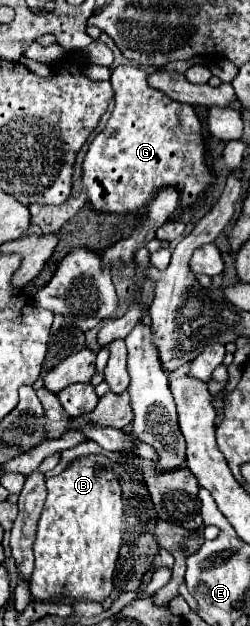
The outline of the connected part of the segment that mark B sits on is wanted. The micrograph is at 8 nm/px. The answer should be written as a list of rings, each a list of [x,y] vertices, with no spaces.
[[[86,455],[76,459],[72,465],[68,465],[58,477],[46,479],[46,503],[40,515],[36,543],[34,543],[34,555],[36,555],[36,569],[32,573],[30,581],[30,593],[34,599],[48,601],[56,595],[72,597],[72,599],[86,599],[86,601],[104,601],[110,597],[112,591],[112,575],[122,543],[122,489],[116,481],[110,459],[104,455]]]

